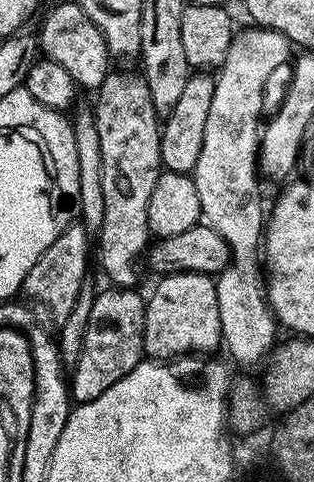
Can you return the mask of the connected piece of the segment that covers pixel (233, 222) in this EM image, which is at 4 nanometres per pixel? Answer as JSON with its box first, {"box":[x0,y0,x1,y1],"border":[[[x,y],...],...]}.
{"box":[192,25,291,367],"border":[[[249,25],[246,31],[238,30],[234,34],[229,48],[227,49],[227,57],[221,63],[221,66],[215,71],[215,97],[211,97],[211,109],[213,110],[207,117],[207,126],[203,133],[203,149],[199,153],[199,161],[192,171],[192,177],[195,181],[195,190],[199,193],[199,205],[201,206],[201,218],[211,229],[215,229],[215,233],[219,233],[219,237],[223,237],[223,241],[227,241],[229,246],[230,260],[221,274],[216,276],[215,282],[217,284],[217,296],[219,297],[219,321],[221,322],[221,342],[224,350],[229,350],[229,355],[235,362],[243,367],[253,367],[258,362],[258,365],[272,352],[273,347],[276,346],[279,332],[279,325],[270,309],[269,298],[266,293],[265,284],[266,278],[263,272],[261,259],[259,256],[259,248],[263,243],[263,232],[267,226],[267,211],[266,208],[261,208],[261,183],[259,178],[259,152],[261,150],[261,132],[263,118],[261,119],[261,110],[265,107],[265,86],[269,83],[269,78],[284,65],[289,59],[289,50],[291,44],[289,38],[285,35],[280,35],[277,31],[270,31],[268,27],[259,27],[256,25]]]}

